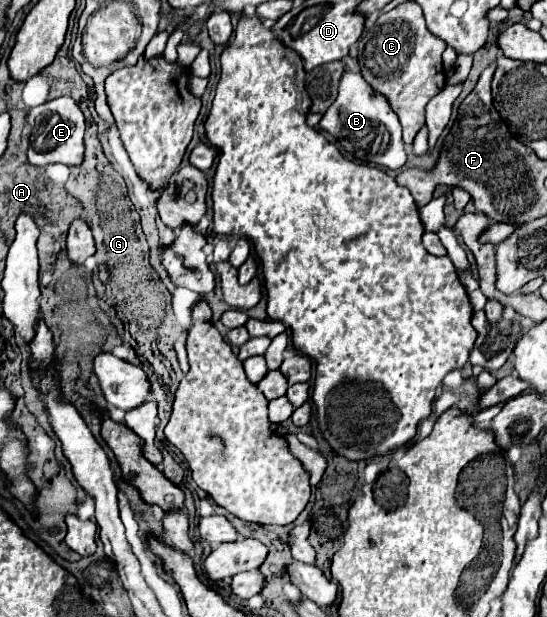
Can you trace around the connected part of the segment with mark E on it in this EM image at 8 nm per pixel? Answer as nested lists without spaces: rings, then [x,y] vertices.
[[[70,96],[48,100],[46,104],[40,104],[32,108],[26,116],[26,124],[32,126],[30,132],[30,150],[28,150],[28,162],[34,166],[46,166],[46,164],[66,164],[66,166],[78,166],[84,156],[84,116],[78,108],[78,104]]]

